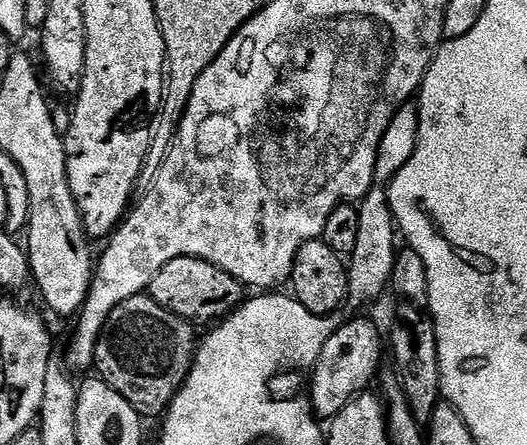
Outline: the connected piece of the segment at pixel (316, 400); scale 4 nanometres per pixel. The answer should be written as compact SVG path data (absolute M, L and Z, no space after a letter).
M351 320L348 324L336 327L331 337L325 342L321 350L321 358L317 358L317 366L311 372L311 405L315 407L315 414L320 418L333 418L349 406L349 402L355 396L361 396L372 387L371 379L380 371L379 359L385 356L385 340L379 337L379 328L371 320Z

